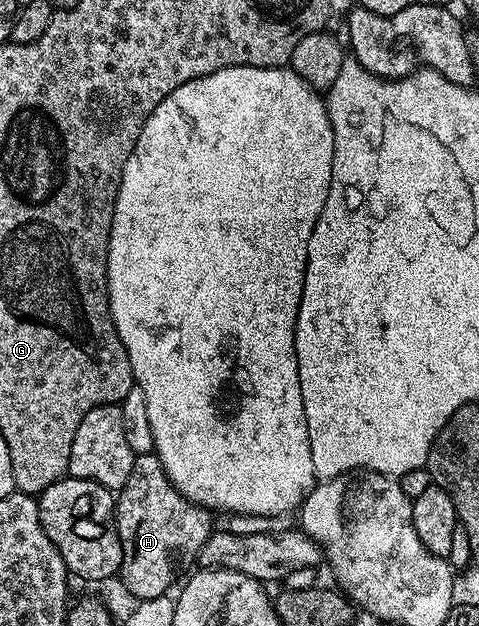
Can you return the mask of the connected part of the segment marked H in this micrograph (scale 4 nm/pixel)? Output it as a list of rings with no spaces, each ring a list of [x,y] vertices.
[[[157,453],[137,454],[132,463],[132,475],[128,483],[116,493],[116,520],[122,544],[122,585],[138,601],[165,597],[171,592],[170,580],[174,577],[174,557],[178,561],[194,561],[204,543],[215,532],[216,525],[210,522],[211,510],[195,505],[168,479]]]

